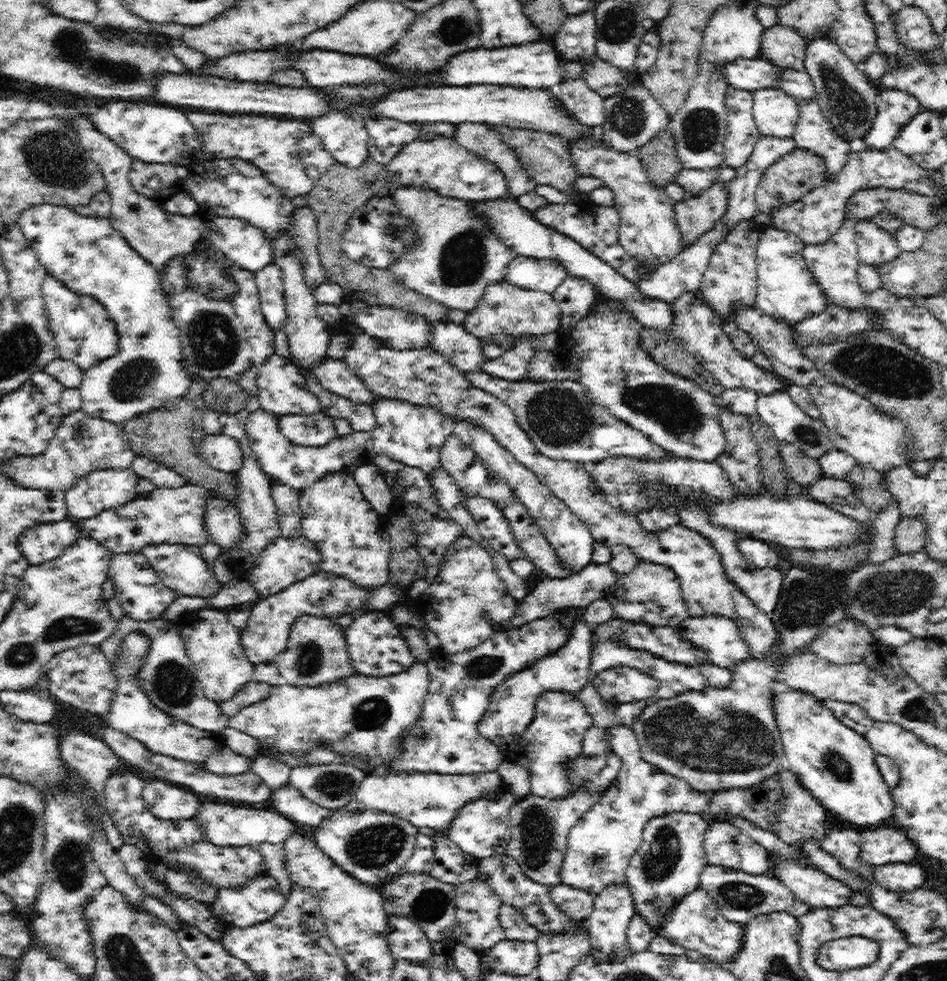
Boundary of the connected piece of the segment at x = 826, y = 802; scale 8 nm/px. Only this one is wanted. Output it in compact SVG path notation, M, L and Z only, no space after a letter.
M795 687L794 690L778 694L776 698L772 696L772 710L780 731L785 756L790 764L789 770L836 819L842 822L842 825L864 829L884 823L895 824L892 787L888 786L878 770L875 752L864 735L844 726L840 719L835 717L834 710L824 705L824 702L820 704L814 694L798 692Z

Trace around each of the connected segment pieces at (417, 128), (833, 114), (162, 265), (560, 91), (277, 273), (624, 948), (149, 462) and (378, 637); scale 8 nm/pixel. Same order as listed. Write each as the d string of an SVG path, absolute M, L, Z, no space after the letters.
M366 116L369 134L369 156L374 161L386 166L400 154L400 149L418 137L426 140L438 135L453 138L458 124L449 122L398 122L383 116Z
M812 37L807 39L804 70L810 75L815 86L816 99L822 112L840 140L848 141L854 138L864 138L874 125L877 112L876 83L864 74L855 62L852 62L840 46L829 37Z
M86 118L86 136L84 136L84 120L76 124L76 134L77 140L82 144L86 142L85 151L91 160L94 163L98 162L99 168L102 168L104 184L107 185L106 191L112 202L109 221L136 251L155 266L158 274L166 272L172 258L192 253L198 240L208 230L207 219L201 216L184 217L166 213L161 202L139 193L129 179L134 158L114 139L104 135L90 118Z
M583 78L568 79L554 86L553 90L574 118L586 127L600 128L605 119L604 96L592 90Z
M273 262L257 270L255 281L259 287L260 306L264 318L274 332L284 326L287 317L285 296L283 293L283 274Z
M625 884L602 889L597 895L594 895L593 910L586 920L587 930L590 931L591 946L599 947L599 950L606 951L606 953L616 953L616 962L624 961L632 953L628 947L628 941L625 939L628 925L634 916L637 916L636 906L631 892Z
M136 455L131 469L140 478L150 480L156 489L178 489L189 484L183 475L148 455Z
M372 610L356 617L345 630L345 640L350 660L358 673L366 676L400 674L418 662L407 647L401 632L389 618L388 611Z

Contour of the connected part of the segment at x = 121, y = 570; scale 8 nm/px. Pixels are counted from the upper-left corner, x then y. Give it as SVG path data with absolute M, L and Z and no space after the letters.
M139 551L113 554L111 557L112 560L108 570L108 577L114 583L114 596L121 604L125 614L124 616L139 621L160 618L160 615L178 595L172 589L163 585L163 582L158 579L152 570L146 557L140 554Z

